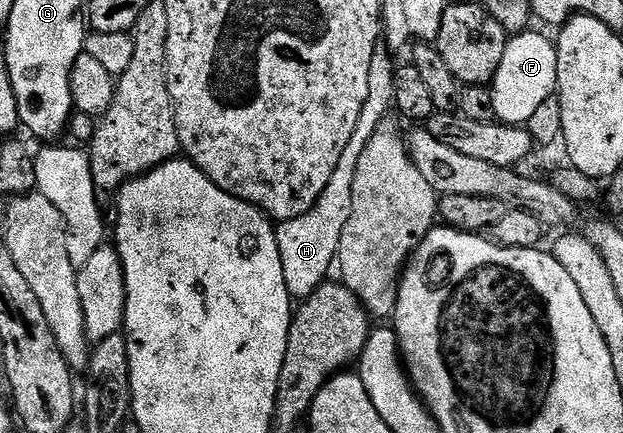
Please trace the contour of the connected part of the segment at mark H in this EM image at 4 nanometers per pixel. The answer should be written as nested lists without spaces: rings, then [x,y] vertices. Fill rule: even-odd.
[[[385,37],[378,38],[372,54],[371,67],[368,70],[368,98],[360,112],[359,123],[352,132],[344,153],[333,173],[332,180],[312,209],[300,217],[277,225],[277,243],[280,245],[281,263],[284,267],[284,280],[293,299],[305,300],[327,279],[327,272],[337,259],[340,236],[351,218],[352,183],[355,179],[356,166],[368,141],[372,138],[380,120],[389,115],[395,98],[395,69],[393,53],[387,46]]]

